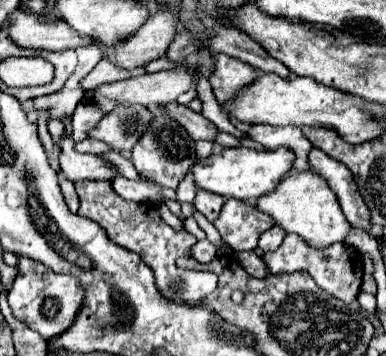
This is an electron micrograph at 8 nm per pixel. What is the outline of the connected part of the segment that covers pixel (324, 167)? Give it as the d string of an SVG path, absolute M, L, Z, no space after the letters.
M314 148L308 158L310 158L312 170L328 180L328 186L334 190L348 222L352 226L360 226L360 228L370 230L368 208L366 208L366 204L364 204L364 200L354 184L352 172L348 172L348 168L344 168L344 164L332 160L328 154L324 154L318 148Z

